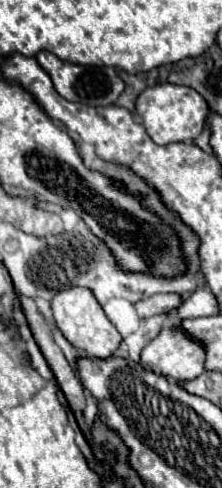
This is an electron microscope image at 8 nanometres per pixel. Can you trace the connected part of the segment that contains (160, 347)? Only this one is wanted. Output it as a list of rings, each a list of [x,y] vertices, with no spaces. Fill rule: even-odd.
[[[169,325],[165,327],[141,353],[141,363],[151,363],[151,369],[155,373],[165,375],[171,381],[183,381],[183,379],[195,379],[205,371],[205,347],[201,341],[193,339],[181,325]]]

